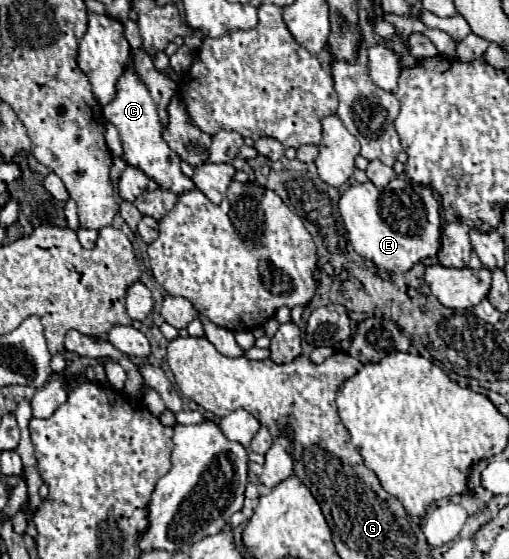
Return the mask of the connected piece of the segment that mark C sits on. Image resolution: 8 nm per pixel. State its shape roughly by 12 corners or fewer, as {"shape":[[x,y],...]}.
{"shape":[[132,69],[104,117],[124,159],[176,195],[194,181],[162,137],[156,103]]}

